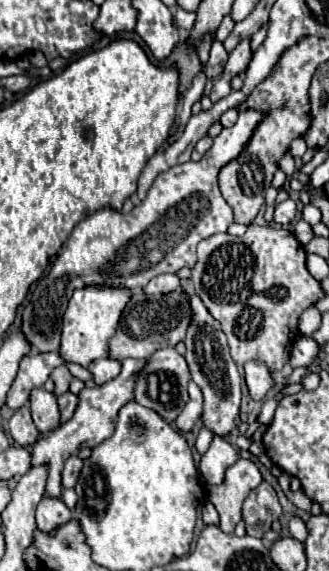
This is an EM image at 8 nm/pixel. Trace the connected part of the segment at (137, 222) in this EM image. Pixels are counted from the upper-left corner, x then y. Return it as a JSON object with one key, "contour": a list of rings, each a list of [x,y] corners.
{"contour":[[[248,108],[240,112],[238,122],[232,128],[224,128],[214,138],[212,148],[200,162],[178,164],[166,172],[160,172],[148,190],[146,200],[134,206],[130,214],[118,210],[98,210],[86,220],[78,222],[66,240],[64,250],[54,260],[50,272],[36,284],[30,308],[22,312],[20,332],[36,352],[56,352],[62,334],[62,316],[72,290],[90,284],[144,288],[148,280],[160,274],[176,274],[180,268],[194,268],[196,246],[200,240],[226,232],[234,222],[232,208],[218,190],[218,174],[222,166],[236,160],[242,148],[248,144],[254,128],[264,118],[262,112]]]}

